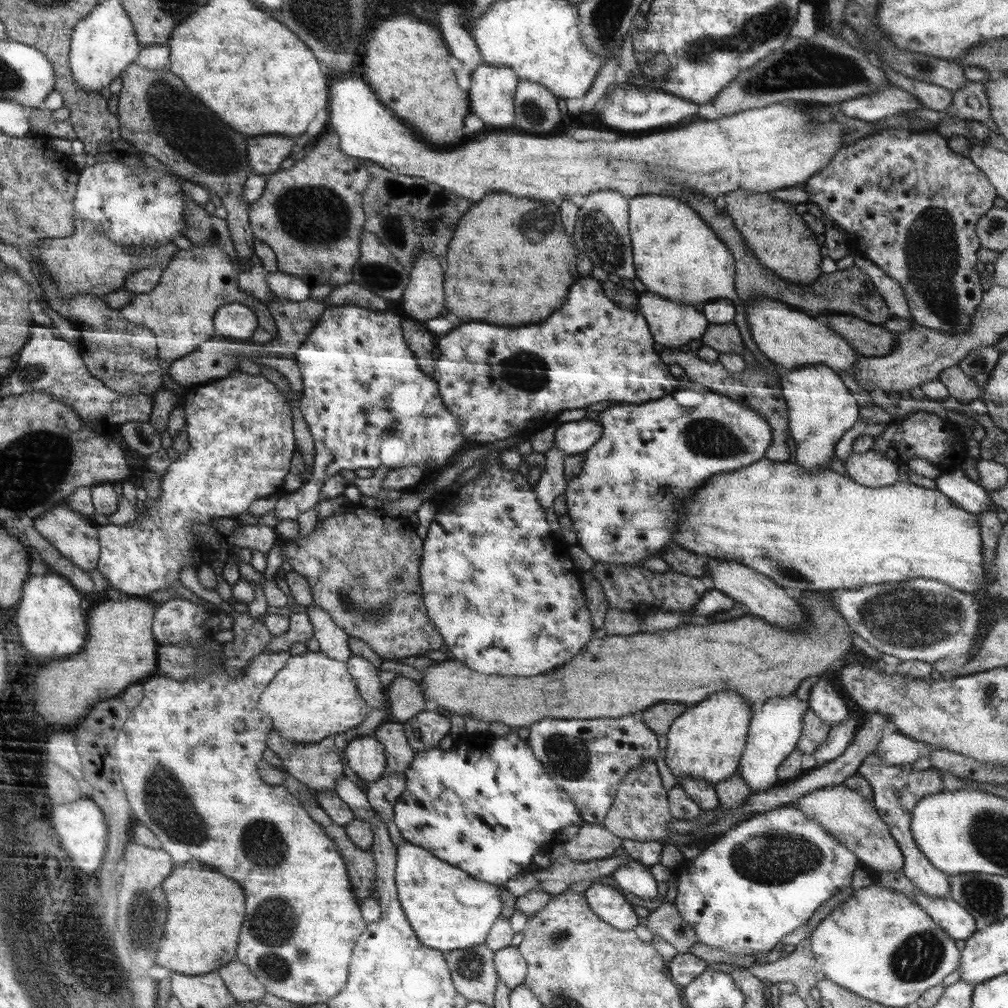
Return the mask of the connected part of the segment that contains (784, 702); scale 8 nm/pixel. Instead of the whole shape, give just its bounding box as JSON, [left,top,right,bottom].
[736,694,808,792]

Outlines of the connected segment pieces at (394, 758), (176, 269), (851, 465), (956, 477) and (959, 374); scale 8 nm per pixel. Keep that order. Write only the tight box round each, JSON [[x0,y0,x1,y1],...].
[[373,719,416,772],[121,241,277,396],[843,448,902,488],[935,468,999,515],[937,365,982,404]]

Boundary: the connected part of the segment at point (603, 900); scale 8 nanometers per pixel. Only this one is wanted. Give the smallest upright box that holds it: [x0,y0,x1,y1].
[583,882,641,930]

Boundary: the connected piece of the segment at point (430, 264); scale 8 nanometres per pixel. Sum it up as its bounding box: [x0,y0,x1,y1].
[402,251,448,322]

